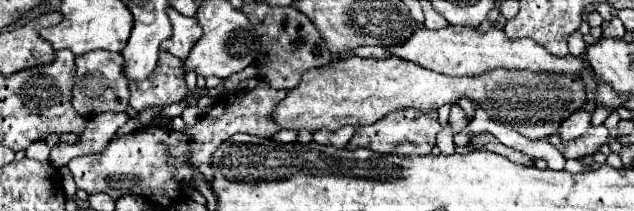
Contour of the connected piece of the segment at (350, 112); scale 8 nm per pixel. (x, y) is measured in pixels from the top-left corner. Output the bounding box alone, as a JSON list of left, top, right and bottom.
[273,57,587,139]

